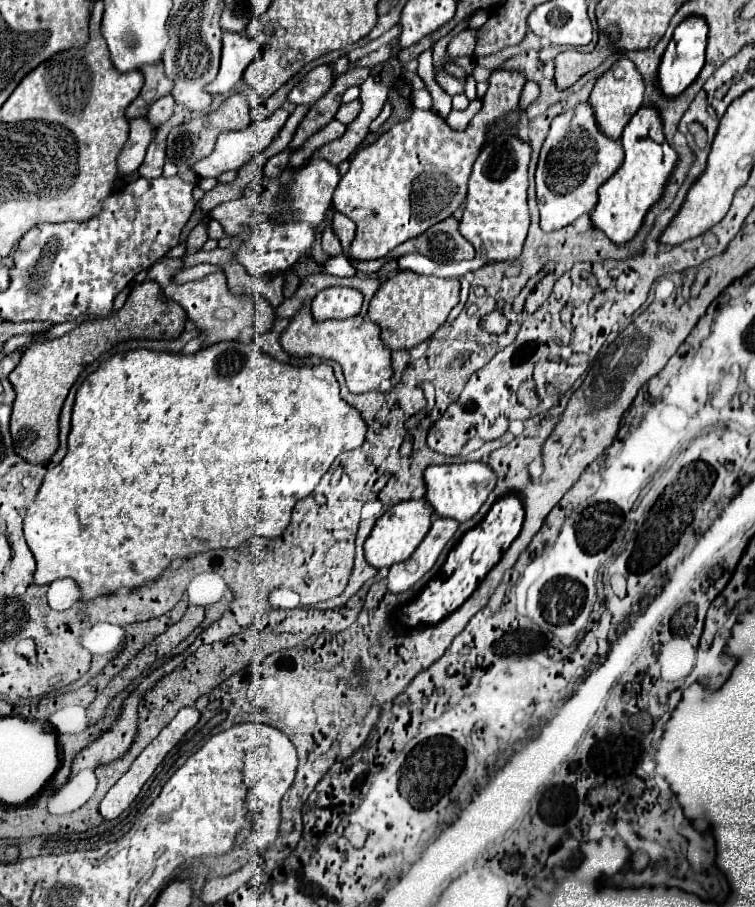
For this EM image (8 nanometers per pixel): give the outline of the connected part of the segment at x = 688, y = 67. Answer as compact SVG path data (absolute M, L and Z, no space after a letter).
M691 16L675 28L675 34L673 34L673 38L659 62L659 70L657 70L657 88L661 90L661 94L665 98L677 98L683 90L687 90L695 82L695 78L699 76L703 62L705 62L705 44L707 44L707 24L703 18Z

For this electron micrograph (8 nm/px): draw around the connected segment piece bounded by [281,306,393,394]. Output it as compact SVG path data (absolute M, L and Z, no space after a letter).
M305 306L299 314L293 316L289 328L283 332L281 346L295 358L317 356L321 360L335 360L343 368L347 388L355 394L379 390L381 382L391 380L393 376L391 350L379 338L377 324L361 316L351 316L347 320L325 320L317 324L309 312L309 306Z

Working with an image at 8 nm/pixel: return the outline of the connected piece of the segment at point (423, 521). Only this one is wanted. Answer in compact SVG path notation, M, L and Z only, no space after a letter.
M407 500L399 502L393 508L389 508L383 516L377 518L373 532L369 534L365 542L365 558L373 568L383 568L383 566L393 566L397 562L407 560L415 548L421 544L425 534L431 528L431 510L425 500Z

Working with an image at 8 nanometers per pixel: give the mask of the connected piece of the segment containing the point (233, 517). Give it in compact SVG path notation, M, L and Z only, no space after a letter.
M221 342L191 356L153 350L131 350L127 354L115 354L105 360L93 374L89 374L79 386L73 406L67 456L59 466L45 474L33 504L27 508L23 528L25 540L37 560L33 580L35 584L51 584L59 578L73 578L81 590L81 600L89 602L97 596L113 594L121 588L137 588L145 582L157 580L161 572L173 562L173 558L191 558L199 552L209 552L215 548L237 548L253 536L277 538L287 528L295 502L309 496L317 488L319 480L341 452L359 448L365 440L365 432L367 426L359 412L339 396L339 382L329 364L319 364L315 368L279 364L261 352L257 344L243 342Z

